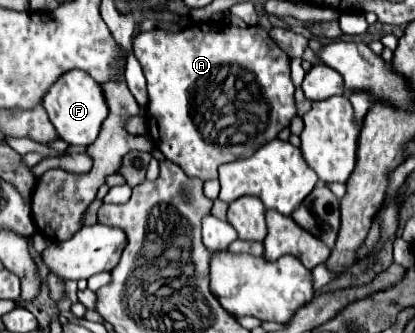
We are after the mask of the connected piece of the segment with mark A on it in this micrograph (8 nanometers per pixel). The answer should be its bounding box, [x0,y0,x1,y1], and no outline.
[133,23,297,181]

